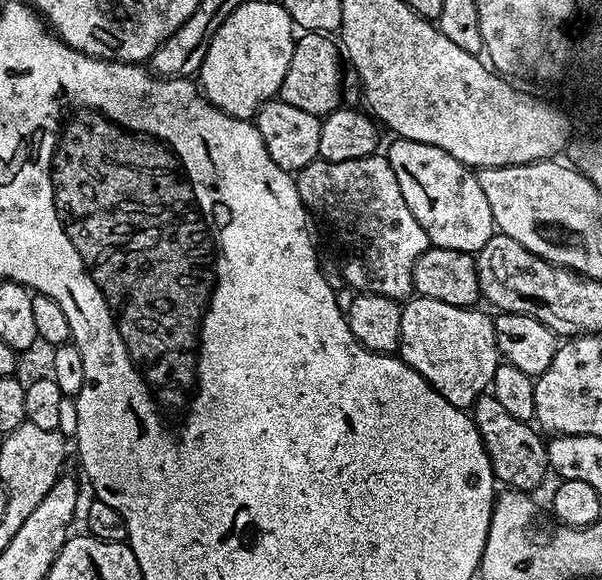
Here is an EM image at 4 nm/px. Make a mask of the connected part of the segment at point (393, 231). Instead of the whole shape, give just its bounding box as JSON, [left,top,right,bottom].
[295,153,430,300]

